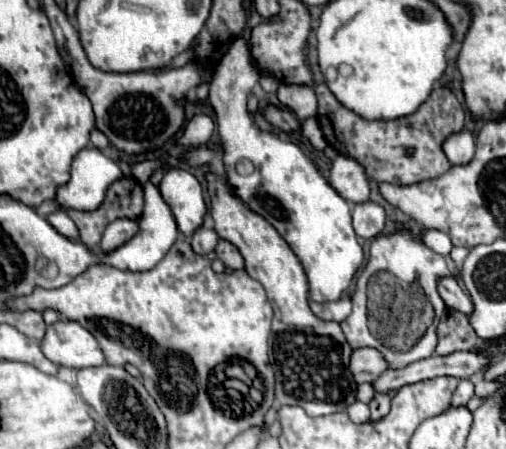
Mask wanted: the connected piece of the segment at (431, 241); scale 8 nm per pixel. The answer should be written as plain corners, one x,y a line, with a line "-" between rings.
431,229
431,231
427,231
427,233
423,235
423,243
425,243
429,249
437,251
439,255
449,255
449,251
453,249
453,243
451,243
449,235
445,235
443,231
435,231
435,229

